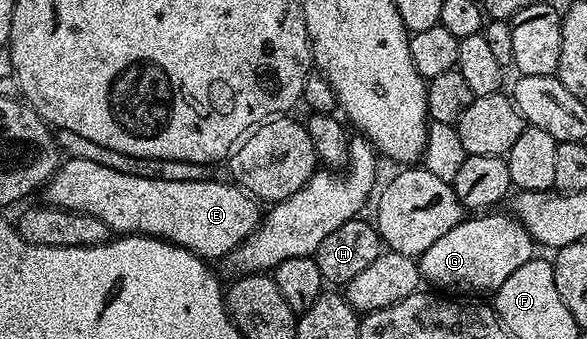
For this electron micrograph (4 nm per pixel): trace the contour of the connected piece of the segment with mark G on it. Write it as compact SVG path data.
M507 213L493 214L466 218L435 241L418 258L422 278L435 285L436 290L449 295L491 295L517 271L517 267L532 260L535 242L519 220Z

